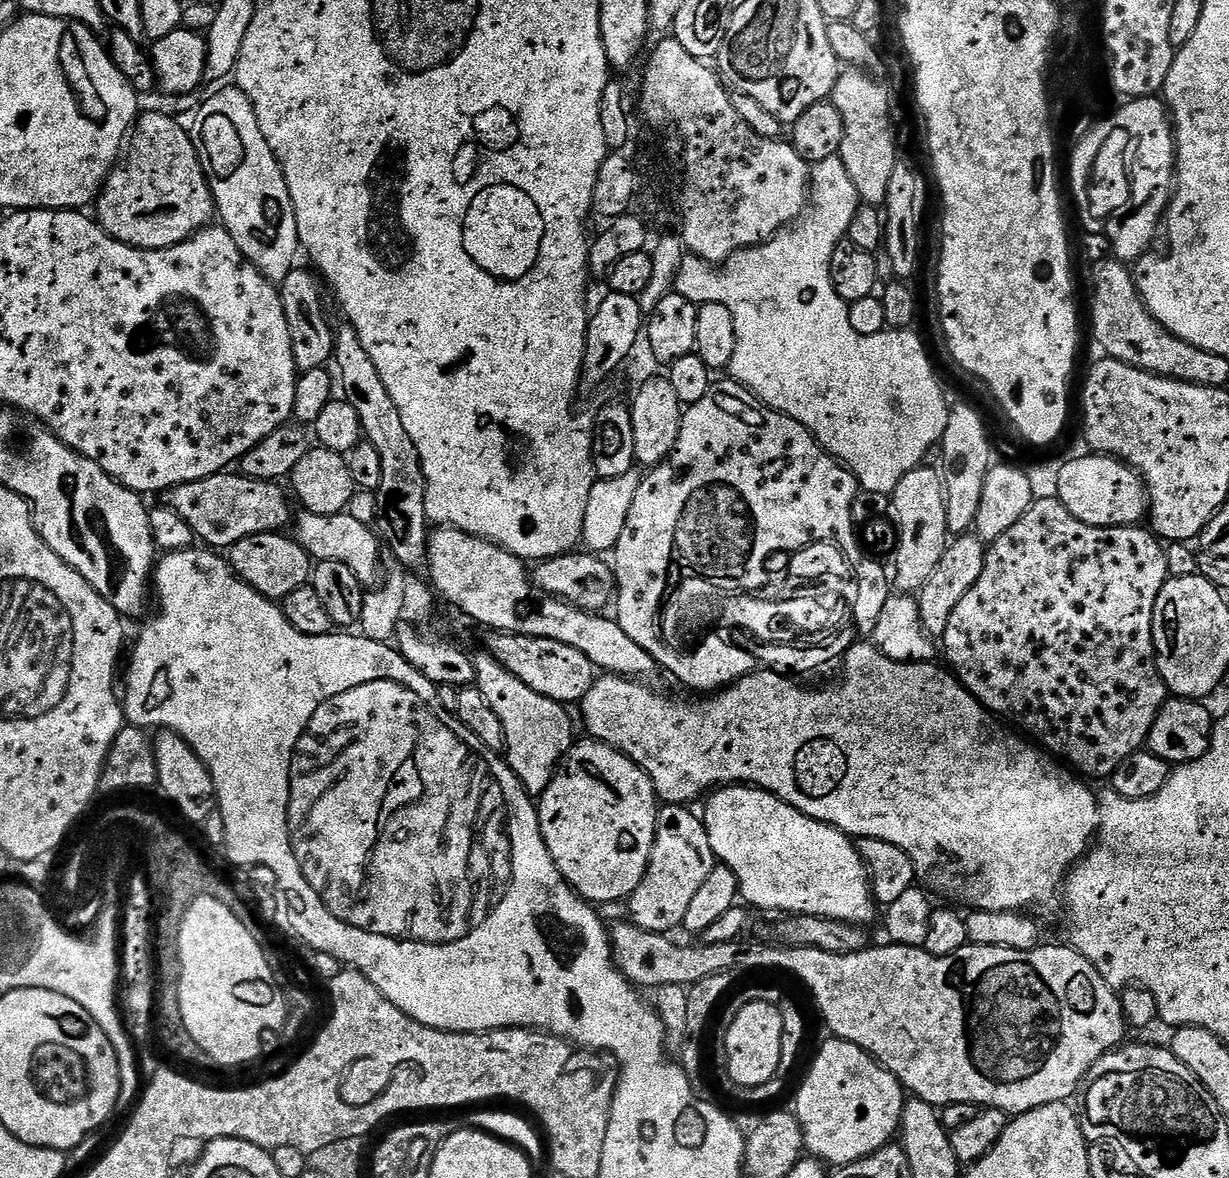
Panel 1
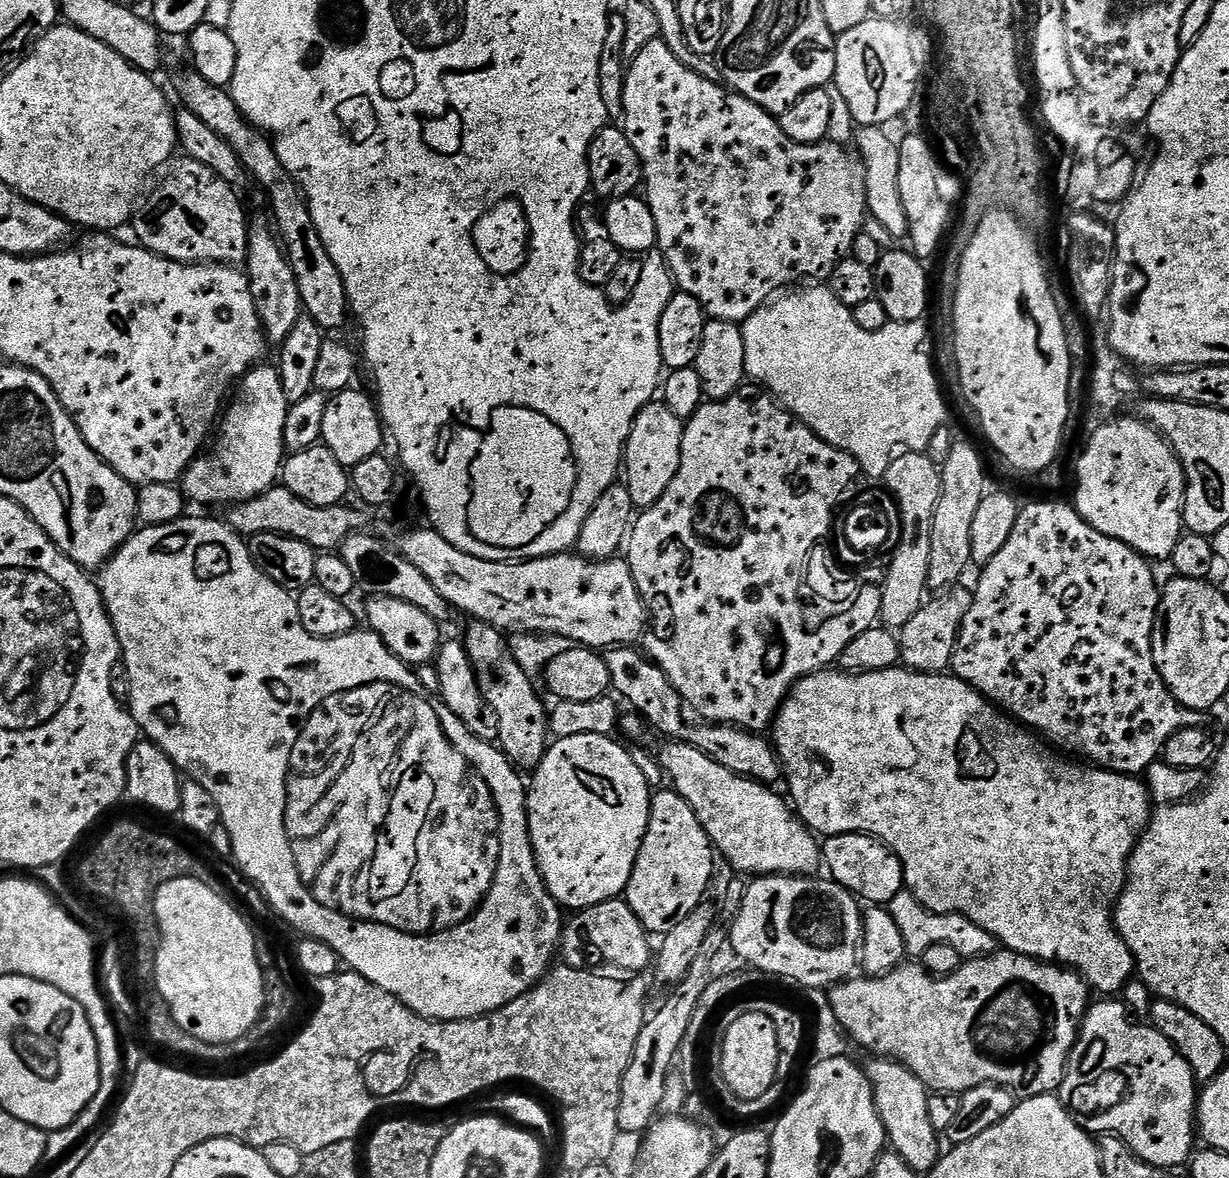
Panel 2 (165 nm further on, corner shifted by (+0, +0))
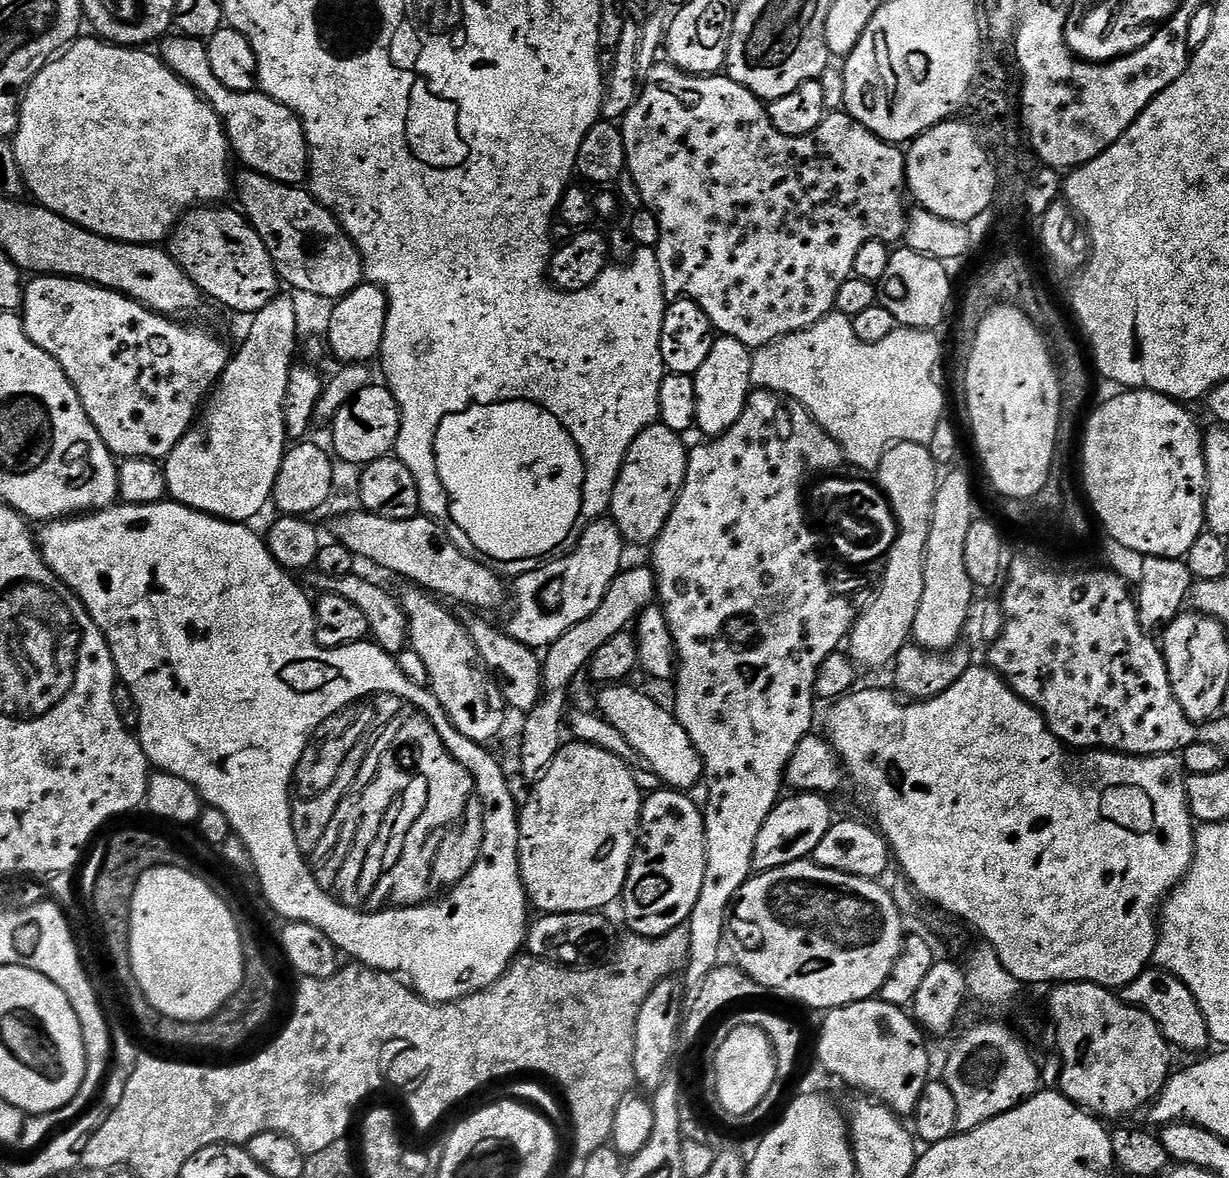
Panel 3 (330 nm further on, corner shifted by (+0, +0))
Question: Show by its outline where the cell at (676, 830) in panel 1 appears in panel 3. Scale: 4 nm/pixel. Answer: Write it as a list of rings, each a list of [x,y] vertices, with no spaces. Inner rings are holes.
[[[657,790],[647,797],[640,805],[640,831],[636,853],[632,855],[632,865],[626,878],[622,905],[624,904],[624,920],[628,923],[627,931],[637,936],[665,936],[670,930],[687,925],[690,914],[698,902],[698,894],[702,894],[702,882],[706,878],[706,842],[704,841],[704,813],[701,805],[691,800],[691,795],[680,790]]]

